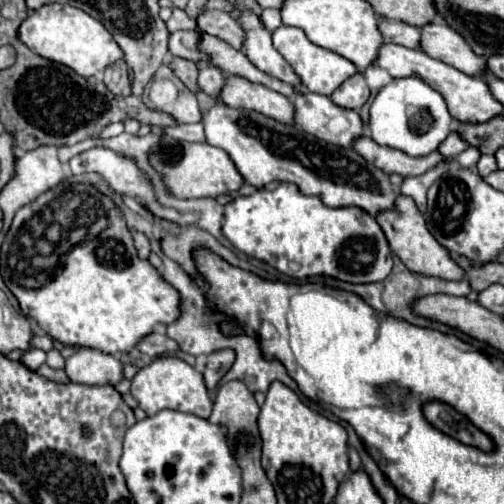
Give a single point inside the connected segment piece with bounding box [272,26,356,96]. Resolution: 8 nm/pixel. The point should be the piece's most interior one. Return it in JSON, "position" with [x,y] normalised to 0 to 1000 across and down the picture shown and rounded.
{"position":[637,141]}

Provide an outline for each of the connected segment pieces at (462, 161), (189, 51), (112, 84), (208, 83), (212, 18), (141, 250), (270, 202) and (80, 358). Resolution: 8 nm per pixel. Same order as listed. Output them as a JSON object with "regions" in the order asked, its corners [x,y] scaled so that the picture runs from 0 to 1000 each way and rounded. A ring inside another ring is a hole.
{"regions":[[[[925,294],[921,302],[913,302],[913,306],[909,306],[909,313],[905,313],[905,317],[909,317],[909,325],[913,325],[913,329],[933,333],[933,329],[944,329],[948,313],[952,313],[952,302],[948,302],[948,298]]],[[[357,60],[337,67],[337,107],[381,119],[381,123],[409,123],[417,119],[405,103],[393,99],[397,63],[393,60]]],[[[234,119],[230,127],[214,131],[206,139],[206,167],[214,171],[214,179],[222,179],[226,187],[238,190],[254,190],[258,187],[258,155],[254,155],[254,127],[246,119]]],[[[397,127],[393,131],[393,171],[409,187],[429,190],[429,179],[437,179],[437,163],[444,163],[437,135],[429,135],[421,127]]],[[[405,20],[405,24],[393,32],[389,48],[393,48],[393,60],[397,60],[401,67],[429,71],[429,75],[452,83],[452,87],[456,87],[460,95],[468,95],[468,99],[480,95],[484,63],[476,60],[472,44],[468,44],[456,28],[440,24],[440,20]]],[[[266,460],[266,484],[274,492],[274,508],[278,512],[294,512],[294,504],[298,504],[298,480],[294,480],[294,472],[282,460]]],[[[560,361],[548,377],[508,377],[496,389],[468,389],[460,401],[444,409],[444,444],[440,464],[456,476],[456,484],[512,516],[524,516],[552,540],[575,552],[615,552],[615,548],[651,548],[694,563],[730,563],[762,556],[778,536],[778,500],[770,476],[750,448],[750,440],[710,409],[655,413],[639,405],[635,389],[599,385],[587,365]],[[575,520],[587,520],[595,532],[579,536]]],[[[155,690],[143,706],[131,710],[127,734],[143,758],[175,766],[230,766],[246,750],[242,718],[230,706],[187,690]]]]}

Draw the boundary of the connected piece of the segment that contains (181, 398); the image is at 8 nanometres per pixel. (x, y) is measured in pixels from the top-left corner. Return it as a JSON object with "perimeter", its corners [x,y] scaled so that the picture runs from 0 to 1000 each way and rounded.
{"perimeter":[[[317,706],[302,722],[278,730],[262,750],[262,786],[274,794],[274,806],[294,821],[306,825],[317,813],[357,813],[369,821],[389,821],[397,829],[413,829],[421,817],[421,794],[413,790],[413,774],[405,750],[393,734],[369,722],[357,710]]]}

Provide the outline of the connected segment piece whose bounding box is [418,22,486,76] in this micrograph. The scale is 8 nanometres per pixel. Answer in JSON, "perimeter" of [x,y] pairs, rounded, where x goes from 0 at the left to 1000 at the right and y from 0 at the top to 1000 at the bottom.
{"perimeter":[[[849,44],[829,56],[833,60],[833,99],[845,103],[853,115],[877,119],[921,147],[952,147],[964,139],[964,119],[948,115],[929,99],[929,87],[913,67],[889,60],[889,52],[873,44]]]}

